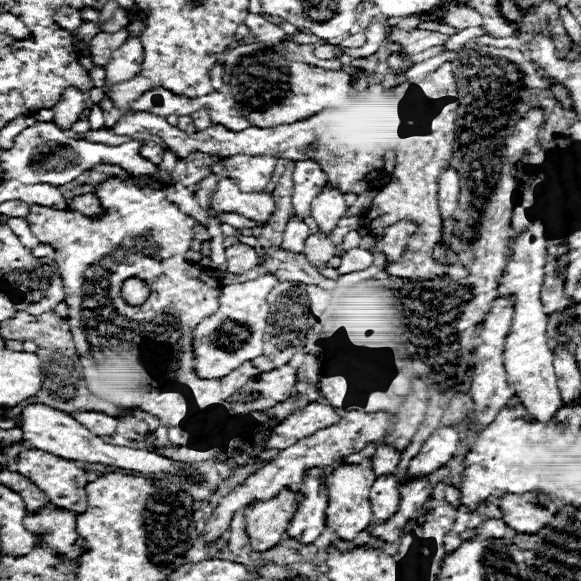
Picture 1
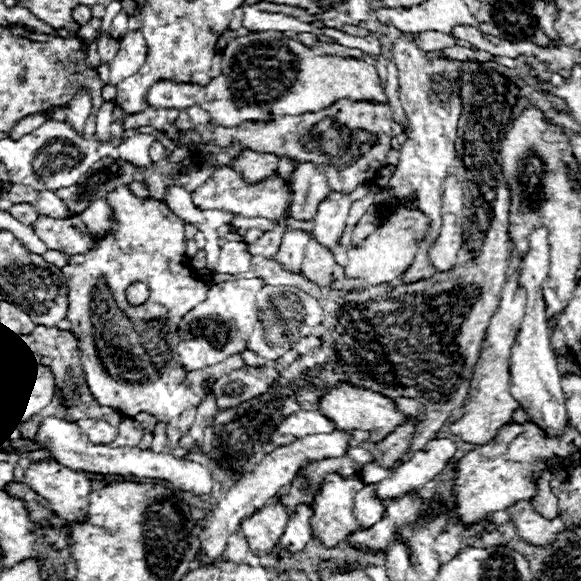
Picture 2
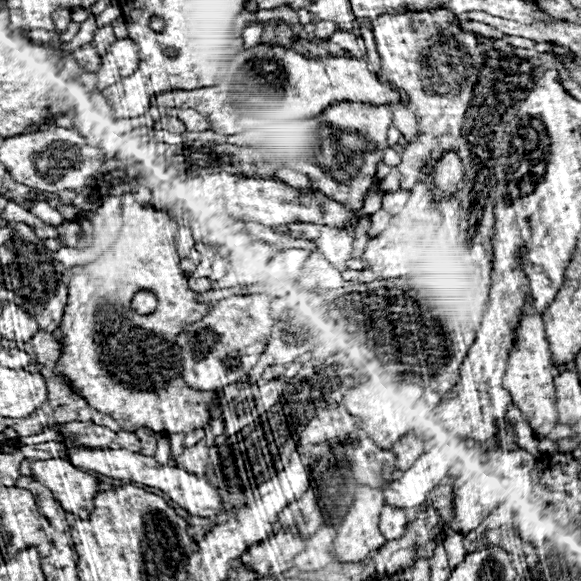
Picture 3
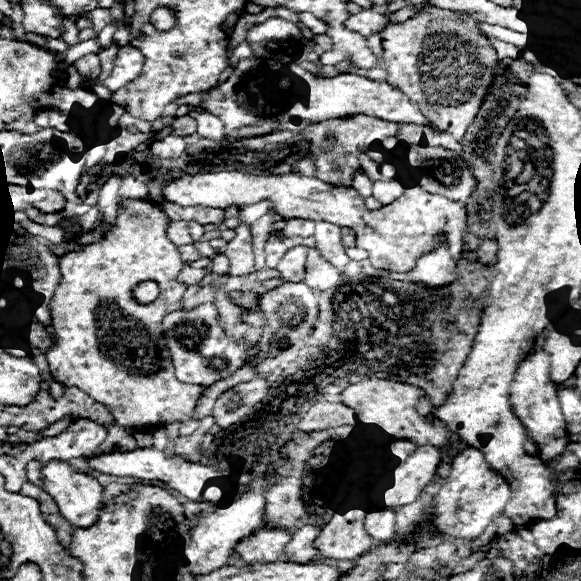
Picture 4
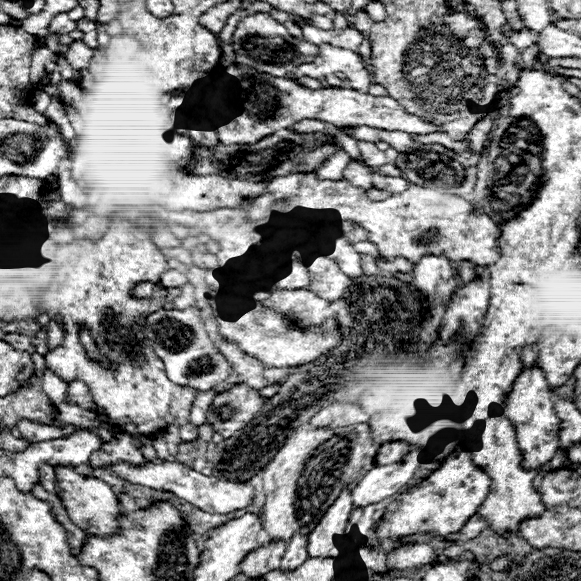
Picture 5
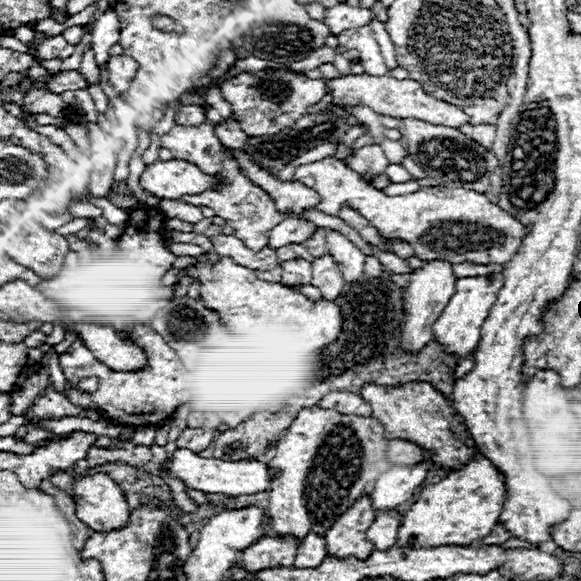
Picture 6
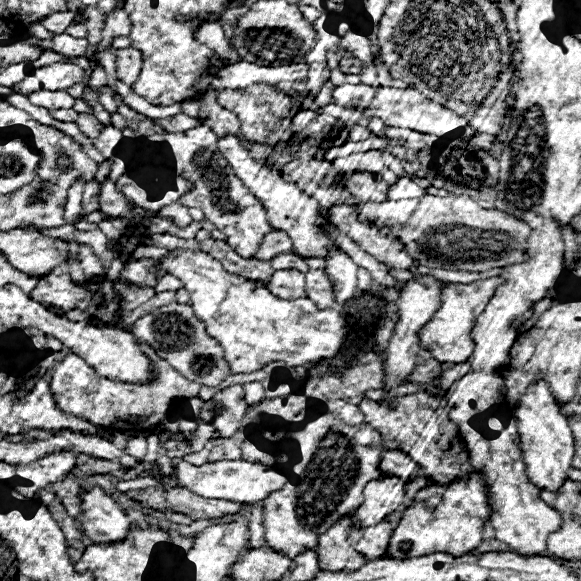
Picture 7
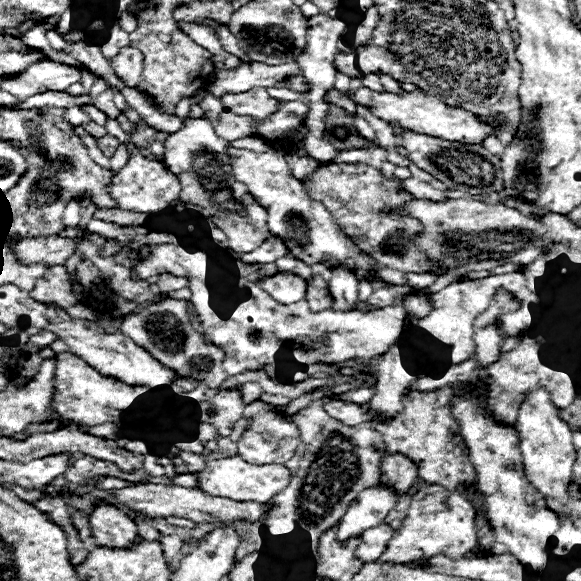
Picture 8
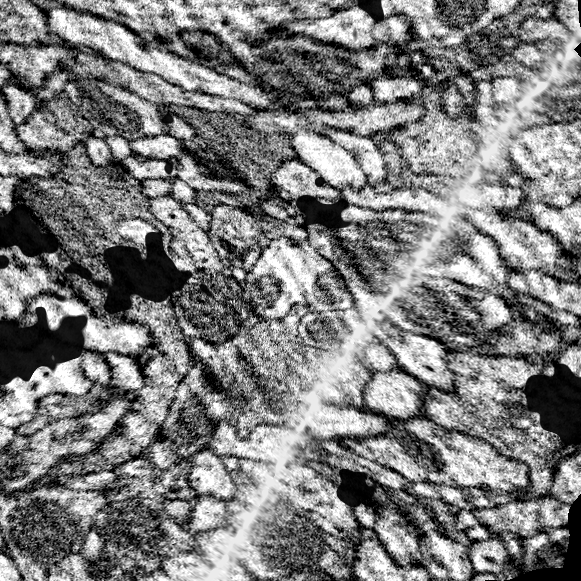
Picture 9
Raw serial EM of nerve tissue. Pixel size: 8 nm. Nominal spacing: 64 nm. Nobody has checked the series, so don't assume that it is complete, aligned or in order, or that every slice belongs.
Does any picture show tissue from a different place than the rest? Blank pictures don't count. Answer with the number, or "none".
9

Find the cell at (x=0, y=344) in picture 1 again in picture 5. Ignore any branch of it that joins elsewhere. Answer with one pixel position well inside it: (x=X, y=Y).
(x=18, y=341)

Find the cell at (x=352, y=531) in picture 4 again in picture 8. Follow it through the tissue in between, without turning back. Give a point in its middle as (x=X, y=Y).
(x=336, y=563)

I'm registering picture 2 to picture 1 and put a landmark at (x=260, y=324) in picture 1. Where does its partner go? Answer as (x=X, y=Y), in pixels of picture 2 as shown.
(x=250, y=319)

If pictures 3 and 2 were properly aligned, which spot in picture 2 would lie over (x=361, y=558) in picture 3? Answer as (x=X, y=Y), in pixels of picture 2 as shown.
(x=333, y=549)

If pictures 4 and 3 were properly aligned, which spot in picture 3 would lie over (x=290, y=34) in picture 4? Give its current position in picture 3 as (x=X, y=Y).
(x=285, y=24)

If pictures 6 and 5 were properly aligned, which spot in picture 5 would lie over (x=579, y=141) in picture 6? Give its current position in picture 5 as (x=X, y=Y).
(x=564, y=150)

